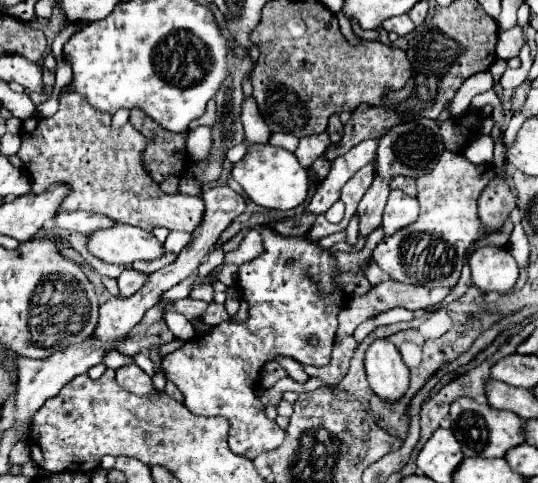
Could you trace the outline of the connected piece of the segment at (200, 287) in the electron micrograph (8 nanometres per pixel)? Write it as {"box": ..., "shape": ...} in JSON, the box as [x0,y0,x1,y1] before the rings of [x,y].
{"box":[190,284,214,302],"shape":[[[194,284],[192,290],[190,290],[190,296],[192,298],[198,298],[198,300],[206,300],[206,302],[212,302],[212,296],[214,296],[214,290],[210,284]]]}

